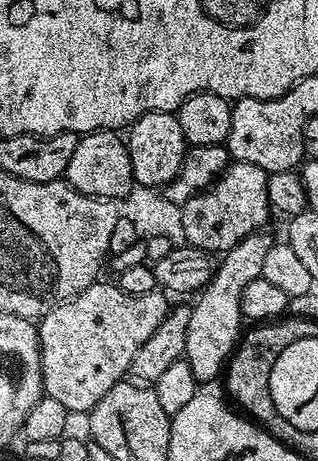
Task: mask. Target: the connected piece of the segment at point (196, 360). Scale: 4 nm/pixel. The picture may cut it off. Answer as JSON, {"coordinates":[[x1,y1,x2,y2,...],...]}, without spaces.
{"coordinates":[[264,231,251,233,223,254,215,266,212,280,195,298,196,306,191,306,183,360,187,361,197,382,212,381,219,373,221,376,225,372,228,358,232,356,242,336,240,292,246,283,254,283,254,279,262,277,262,259,266,259,266,251,270,251,274,243,273,238,268,238,266,234]]}

